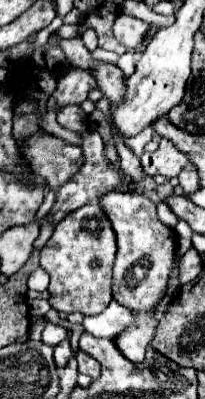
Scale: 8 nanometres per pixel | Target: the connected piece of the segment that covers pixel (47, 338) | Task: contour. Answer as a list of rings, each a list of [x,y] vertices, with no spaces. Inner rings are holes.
[[[48,323],[42,333],[42,342],[56,346],[67,338],[67,329],[60,325]]]

